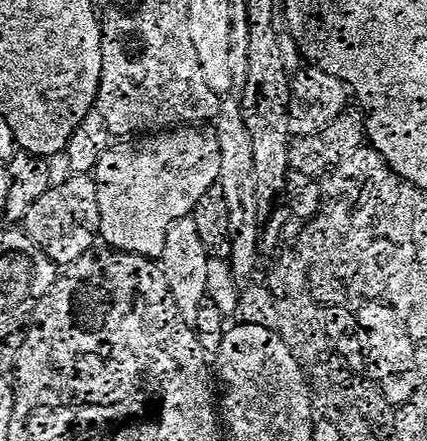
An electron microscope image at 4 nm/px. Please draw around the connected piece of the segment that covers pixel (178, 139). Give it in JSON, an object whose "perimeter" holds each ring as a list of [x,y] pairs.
{"perimeter":[[[179,126],[174,130],[160,132],[158,134],[147,134],[142,138],[136,139],[134,142],[119,142],[113,146],[113,154],[106,153],[101,158],[101,162],[96,166],[93,174],[101,174],[101,178],[93,178],[94,182],[103,180],[117,180],[117,182],[125,182],[121,192],[125,194],[125,198],[145,198],[145,206],[147,208],[139,208],[133,210],[125,210],[125,206],[129,208],[129,204],[133,202],[115,202],[115,196],[105,196],[99,198],[99,208],[105,208],[107,212],[107,220],[105,214],[99,214],[99,230],[101,233],[102,243],[110,246],[112,249],[118,250],[124,254],[134,254],[137,256],[145,256],[148,258],[159,258],[159,255],[166,250],[169,244],[169,234],[161,234],[155,232],[151,226],[159,224],[161,228],[165,226],[165,222],[174,229],[179,224],[178,220],[183,220],[194,213],[197,202],[201,202],[201,194],[205,194],[205,190],[209,190],[213,185],[219,182],[221,174],[221,150],[217,146],[217,138],[214,131],[198,132],[200,129],[195,126]]]}

